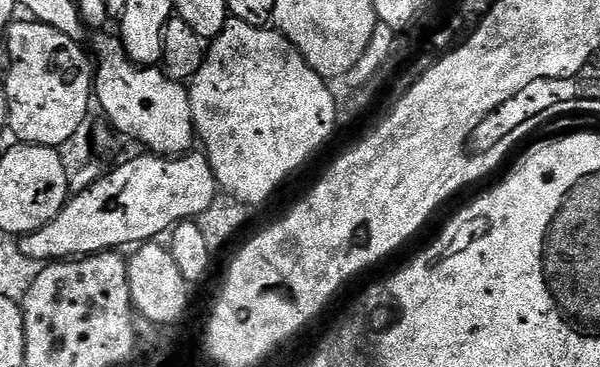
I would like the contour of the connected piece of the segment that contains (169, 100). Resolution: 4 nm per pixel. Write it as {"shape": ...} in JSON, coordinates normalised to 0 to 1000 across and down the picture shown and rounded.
{"shape":[[[200,98],[175,101],[163,109],[158,139],[172,139],[170,155],[158,166],[158,207],[155,215],[155,251],[160,283],[168,283],[175,319],[183,343],[197,365],[217,373],[237,395],[237,409],[263,428],[300,428],[320,409],[325,395],[325,354],[322,346],[322,305],[318,302],[318,270],[315,245],[303,223],[288,221],[273,193],[262,183],[230,183],[208,150],[208,134],[202,125]]]}

